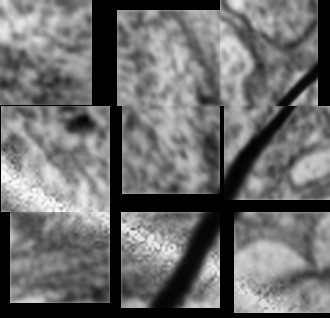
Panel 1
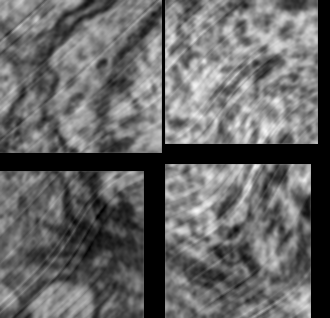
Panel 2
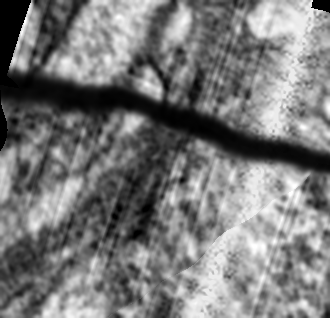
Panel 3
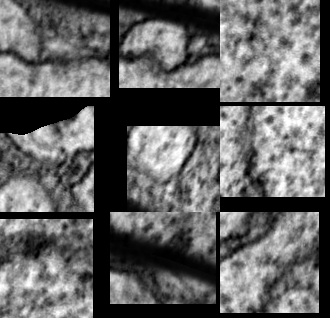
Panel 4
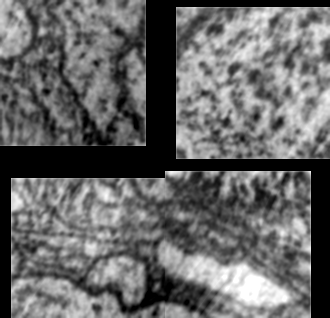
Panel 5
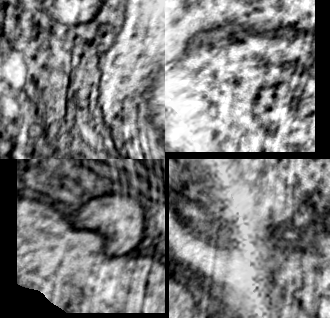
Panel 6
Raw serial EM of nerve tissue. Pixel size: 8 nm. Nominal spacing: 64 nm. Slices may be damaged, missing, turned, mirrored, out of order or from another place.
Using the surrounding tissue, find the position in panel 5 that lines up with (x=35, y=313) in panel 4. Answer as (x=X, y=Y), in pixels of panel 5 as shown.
(x=271, y=41)

